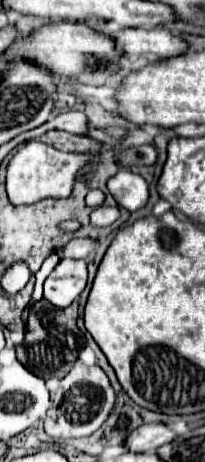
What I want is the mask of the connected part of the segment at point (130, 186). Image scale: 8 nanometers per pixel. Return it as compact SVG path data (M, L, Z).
M121 169L115 177L107 181L109 193L115 197L119 207L125 207L129 213L143 209L149 201L149 185L147 181L131 171Z

